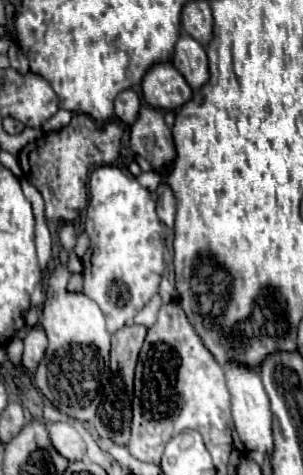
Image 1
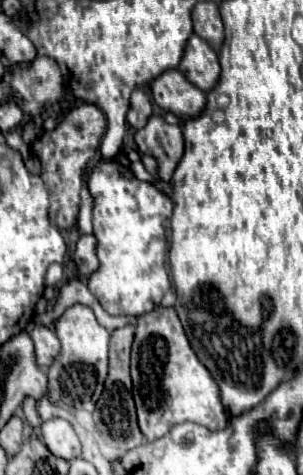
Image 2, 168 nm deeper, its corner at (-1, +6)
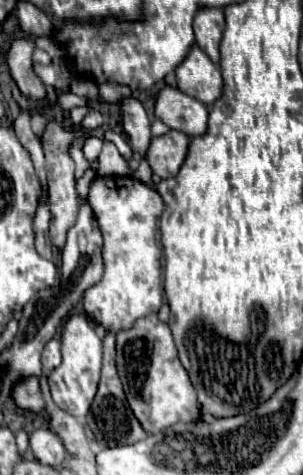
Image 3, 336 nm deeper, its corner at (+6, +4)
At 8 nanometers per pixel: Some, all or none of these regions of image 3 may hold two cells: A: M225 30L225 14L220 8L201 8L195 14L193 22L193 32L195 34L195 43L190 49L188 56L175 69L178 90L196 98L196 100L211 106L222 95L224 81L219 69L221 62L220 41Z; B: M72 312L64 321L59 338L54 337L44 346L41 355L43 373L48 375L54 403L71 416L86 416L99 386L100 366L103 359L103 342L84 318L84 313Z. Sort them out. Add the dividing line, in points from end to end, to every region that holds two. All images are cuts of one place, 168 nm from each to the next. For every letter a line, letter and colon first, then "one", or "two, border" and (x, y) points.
A: two, border (194, 43), (206, 55), (218, 67)
B: two, border (59, 337), (60, 363), (48, 375)

